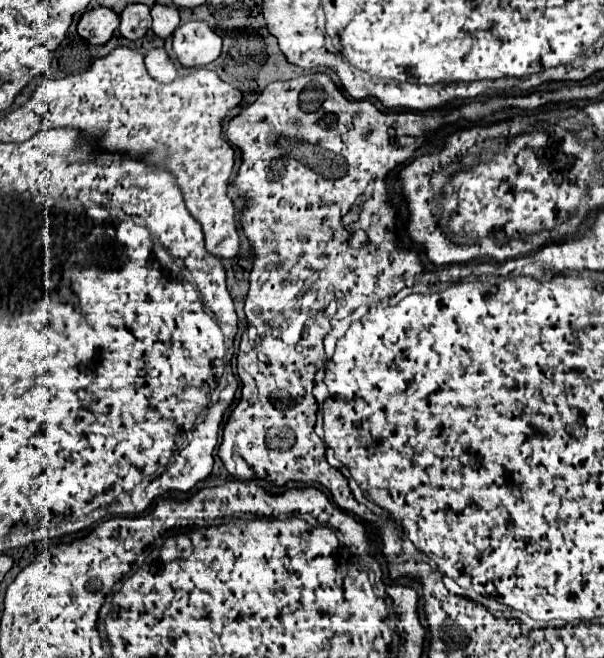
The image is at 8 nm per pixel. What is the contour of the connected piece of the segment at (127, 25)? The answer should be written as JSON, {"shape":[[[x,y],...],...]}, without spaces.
{"shape":[[[127,4],[121,12],[119,32],[127,40],[139,40],[151,28],[151,14],[145,4]]]}

